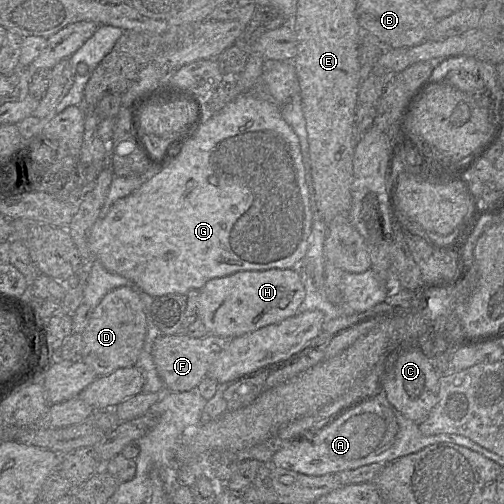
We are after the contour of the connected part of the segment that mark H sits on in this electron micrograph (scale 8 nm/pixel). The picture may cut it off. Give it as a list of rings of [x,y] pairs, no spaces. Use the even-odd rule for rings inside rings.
[[[296,268],[239,271],[211,279],[199,290],[197,314],[210,335],[232,339],[295,316],[305,296]]]

